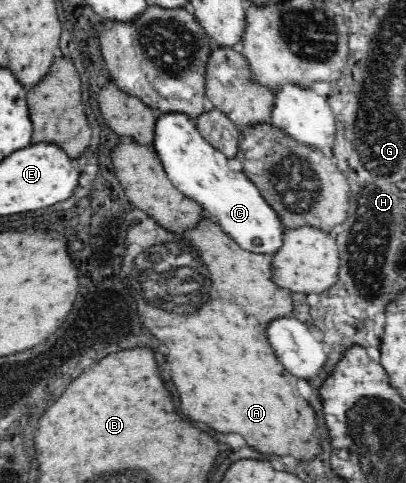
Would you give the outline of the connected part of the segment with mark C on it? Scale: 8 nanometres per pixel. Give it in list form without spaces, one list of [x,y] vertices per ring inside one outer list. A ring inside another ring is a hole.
[[[171,113],[160,116],[156,121],[154,149],[170,181],[187,198],[203,207],[206,215],[213,218],[242,249],[254,254],[276,256],[284,245],[286,231],[278,212],[264,199],[244,171],[230,169],[228,158],[201,136],[190,119],[183,113]]]

